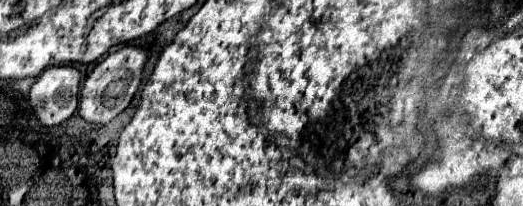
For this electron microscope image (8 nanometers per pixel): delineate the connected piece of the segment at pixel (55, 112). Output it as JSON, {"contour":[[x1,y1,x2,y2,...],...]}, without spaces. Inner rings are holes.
{"contour":[[73,65,45,69,29,91,31,107,41,125,55,127,67,121,79,105,81,71]]}

